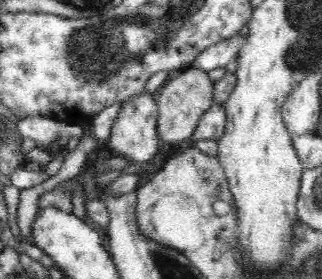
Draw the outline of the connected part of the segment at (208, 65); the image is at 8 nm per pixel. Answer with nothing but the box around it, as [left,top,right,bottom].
[188,33,246,73]

